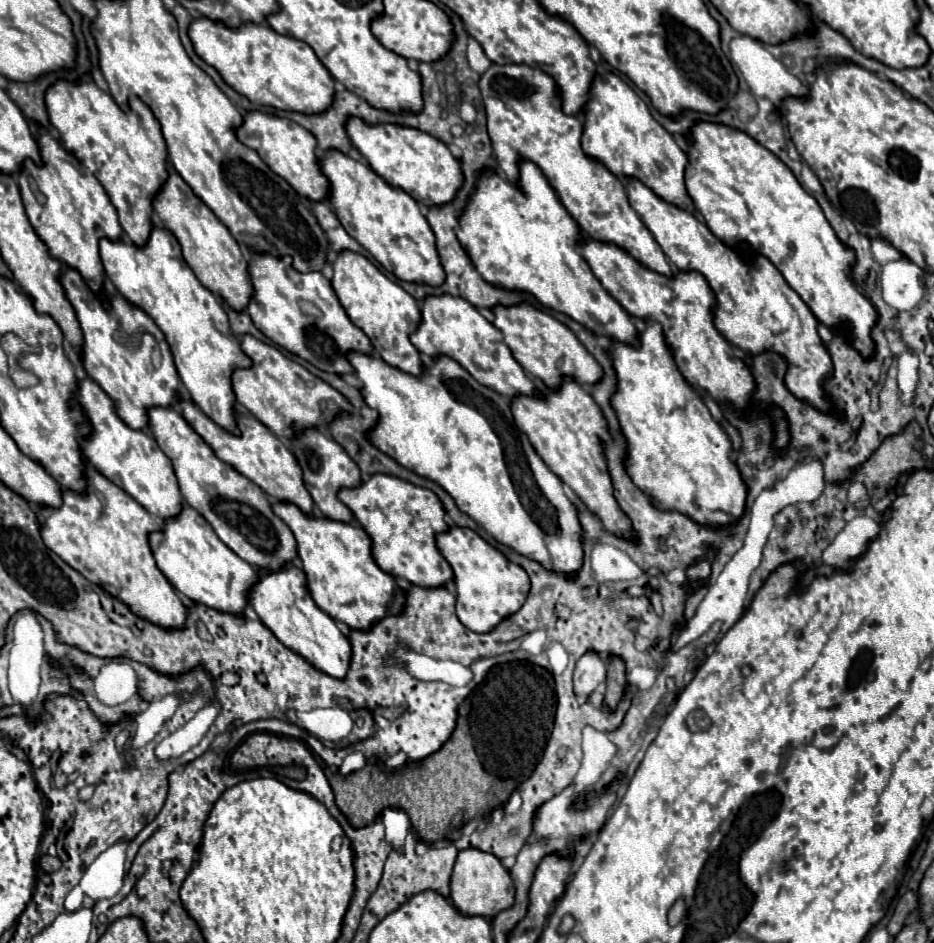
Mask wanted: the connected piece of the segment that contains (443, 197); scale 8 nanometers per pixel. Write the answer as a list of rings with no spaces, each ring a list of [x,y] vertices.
[[[348,117],[346,133],[350,143],[360,151],[368,165],[384,177],[390,185],[404,189],[422,205],[440,205],[440,201],[452,201],[456,189],[462,185],[462,173],[458,159],[436,137],[404,125],[370,125],[360,117]]]

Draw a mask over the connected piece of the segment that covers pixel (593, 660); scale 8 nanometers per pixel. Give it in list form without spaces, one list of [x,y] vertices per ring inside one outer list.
[[[586,651],[574,671],[574,691],[578,697],[590,697],[606,681],[606,659],[596,651]]]

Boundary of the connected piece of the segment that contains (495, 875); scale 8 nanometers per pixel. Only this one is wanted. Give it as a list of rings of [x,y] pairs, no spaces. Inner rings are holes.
[[[468,847],[462,849],[456,857],[452,885],[450,885],[450,899],[462,913],[494,917],[502,909],[512,907],[514,883],[512,877],[508,877],[508,869],[502,865],[502,861],[496,855]]]

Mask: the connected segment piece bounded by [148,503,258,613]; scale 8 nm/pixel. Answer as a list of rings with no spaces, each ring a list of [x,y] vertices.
[[[182,503],[182,511],[178,515],[164,519],[162,531],[150,533],[148,541],[158,569],[180,593],[212,609],[226,613],[244,613],[242,609],[248,603],[248,585],[256,583],[258,571],[244,559],[240,559],[232,549],[228,549],[214,533],[210,523],[200,517],[200,513],[196,513],[188,503]]]

